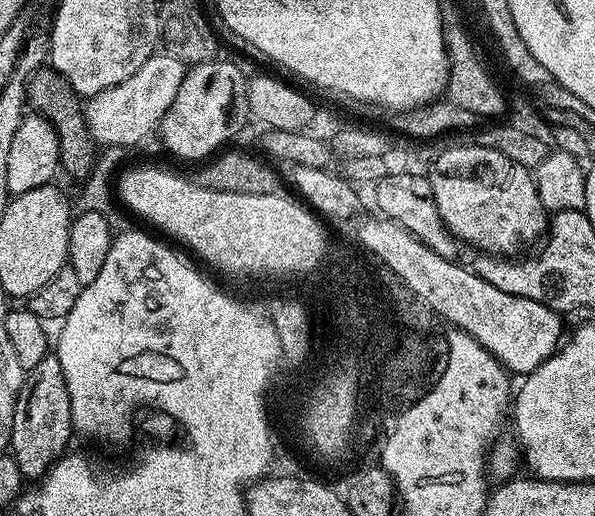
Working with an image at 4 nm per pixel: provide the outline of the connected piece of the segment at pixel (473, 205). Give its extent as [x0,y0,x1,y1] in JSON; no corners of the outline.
[432,166,550,256]

